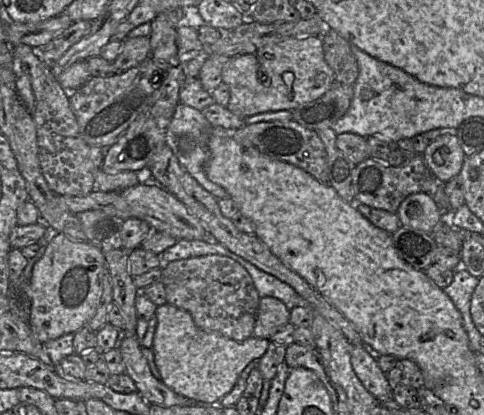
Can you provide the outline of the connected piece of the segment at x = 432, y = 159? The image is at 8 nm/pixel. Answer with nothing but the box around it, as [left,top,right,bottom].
[421,132,466,183]

